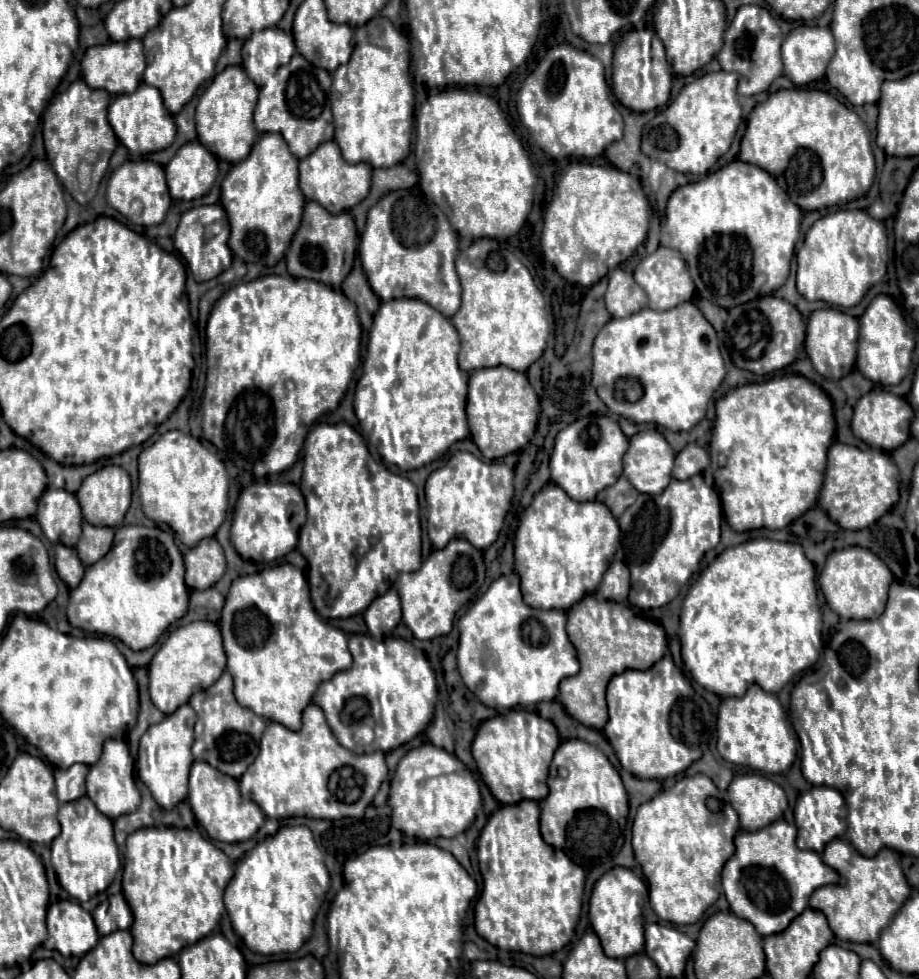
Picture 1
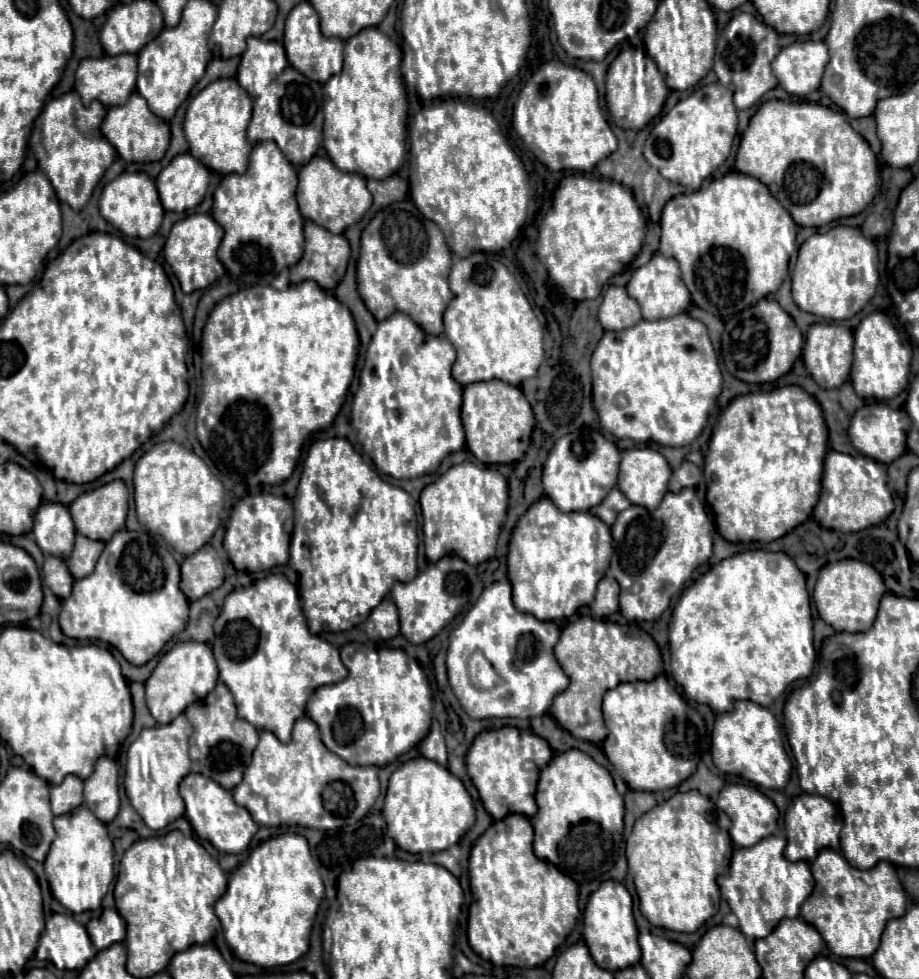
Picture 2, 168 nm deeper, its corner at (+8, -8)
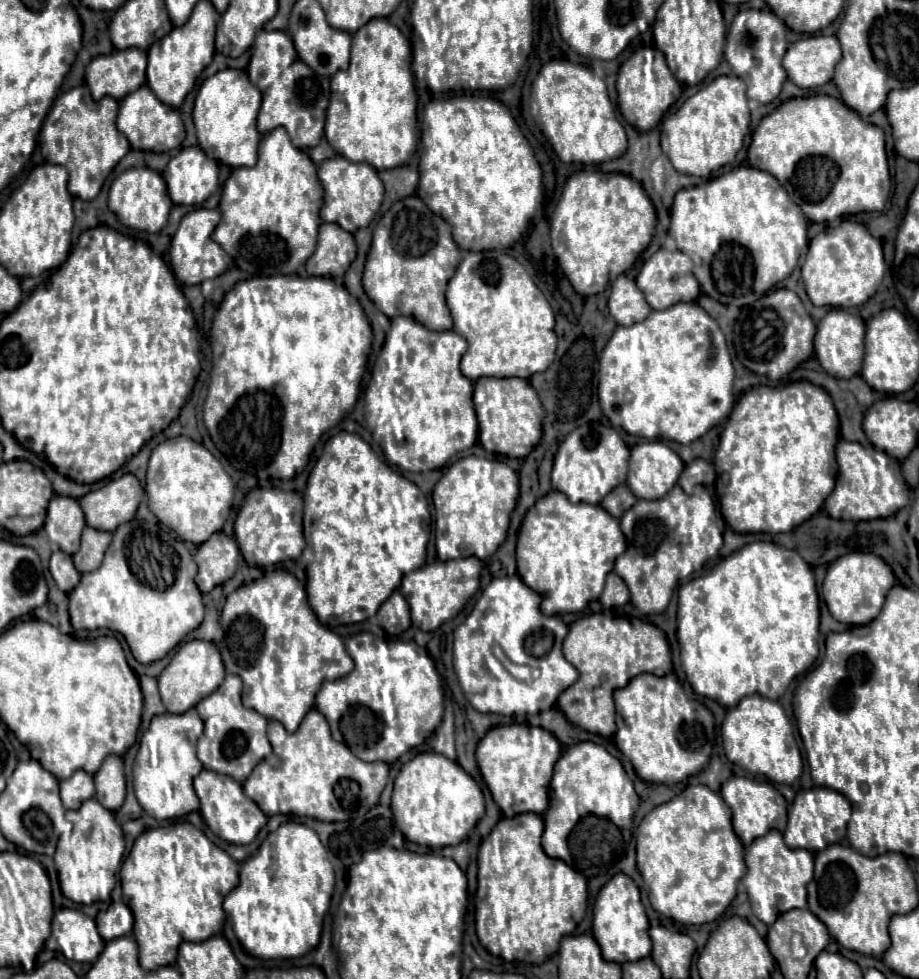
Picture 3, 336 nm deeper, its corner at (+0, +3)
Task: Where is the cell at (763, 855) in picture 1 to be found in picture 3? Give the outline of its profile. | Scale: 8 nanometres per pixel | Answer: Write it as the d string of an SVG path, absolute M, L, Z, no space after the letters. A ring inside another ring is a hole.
M769 831L761 839L755 839L745 849L747 873L741 879L749 897L751 909L757 919L773 925L783 911L807 907L807 883L813 879L813 853L805 849L789 849L783 843L781 831Z

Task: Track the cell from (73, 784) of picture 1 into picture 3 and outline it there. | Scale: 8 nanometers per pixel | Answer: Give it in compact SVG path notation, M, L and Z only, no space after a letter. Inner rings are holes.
M75 771L69 779L61 781L61 801L65 809L77 809L83 801L91 799L95 795L93 787L93 775L85 771Z

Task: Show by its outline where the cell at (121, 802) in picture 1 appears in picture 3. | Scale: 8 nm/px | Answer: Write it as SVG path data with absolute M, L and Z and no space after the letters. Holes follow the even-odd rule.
M109 755L105 763L94 775L95 799L109 811L117 811L125 799L125 773L123 759L119 755Z

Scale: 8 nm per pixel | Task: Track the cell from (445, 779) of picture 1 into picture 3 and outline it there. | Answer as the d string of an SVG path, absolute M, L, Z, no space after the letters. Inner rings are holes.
M419 753L405 763L395 779L391 811L401 833L419 845L441 849L459 845L485 815L479 785L451 759L437 753Z

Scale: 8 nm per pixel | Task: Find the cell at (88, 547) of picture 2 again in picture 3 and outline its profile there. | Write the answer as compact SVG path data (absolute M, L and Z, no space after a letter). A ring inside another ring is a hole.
M85 527L83 535L81 535L81 549L73 555L75 567L79 573L87 573L93 571L101 565L103 555L111 543L111 533L105 531L97 531L93 527Z

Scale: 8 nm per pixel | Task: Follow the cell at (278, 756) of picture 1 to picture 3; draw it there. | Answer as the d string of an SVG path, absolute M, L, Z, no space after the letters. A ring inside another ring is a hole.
M311 709L309 715L301 721L301 727L295 733L287 733L285 727L277 721L269 721L267 737L273 747L273 753L279 757L281 765L273 767L267 761L257 763L249 779L243 783L245 795L251 797L265 815L299 815L299 817L315 817L319 821L347 821L355 815L353 809L345 809L333 787L339 779L353 779L361 787L361 815L367 813L373 805L377 805L379 795L387 783L389 765L387 763L365 763L357 759L349 747L337 743L331 733L327 719L317 711Z

